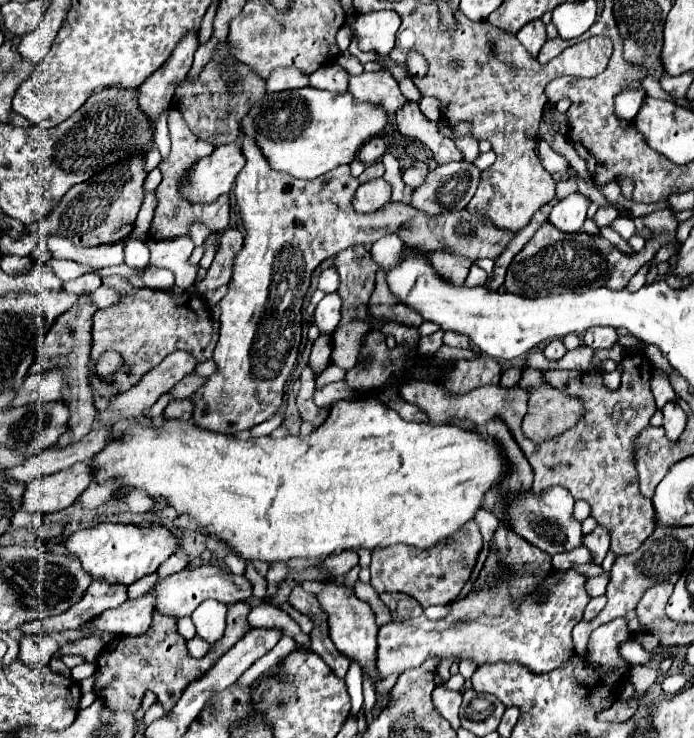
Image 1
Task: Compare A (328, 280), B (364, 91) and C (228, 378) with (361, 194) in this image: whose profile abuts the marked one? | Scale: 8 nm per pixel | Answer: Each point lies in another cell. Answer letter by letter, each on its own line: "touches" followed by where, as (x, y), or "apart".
A: apart
B: apart
C: touches (363, 212)

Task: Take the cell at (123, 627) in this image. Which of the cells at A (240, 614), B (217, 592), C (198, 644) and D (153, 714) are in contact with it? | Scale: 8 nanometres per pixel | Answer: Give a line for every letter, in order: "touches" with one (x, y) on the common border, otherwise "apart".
A: touches (142, 633)
B: touches (156, 598)
C: apart
D: apart

